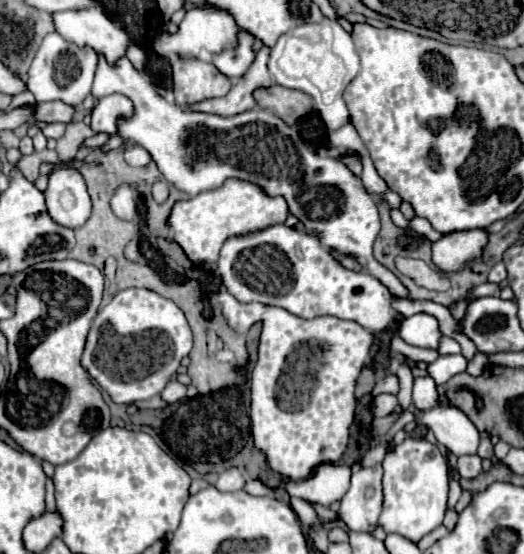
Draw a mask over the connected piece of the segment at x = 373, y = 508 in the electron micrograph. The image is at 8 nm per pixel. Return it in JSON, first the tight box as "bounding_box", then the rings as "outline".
{"bounding_box":[340,465,382,533],"outline":[[[382,465],[352,473],[352,485],[340,501],[340,517],[350,531],[372,533],[382,513]]]}

